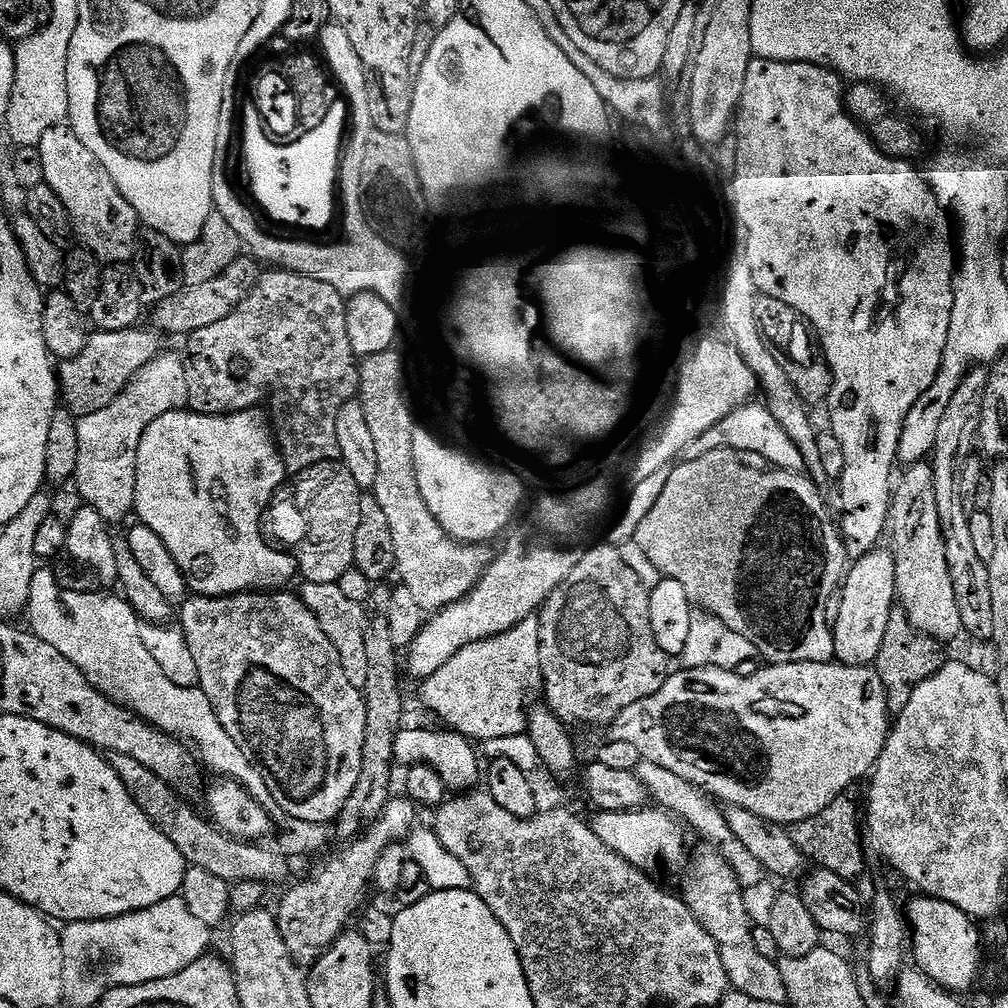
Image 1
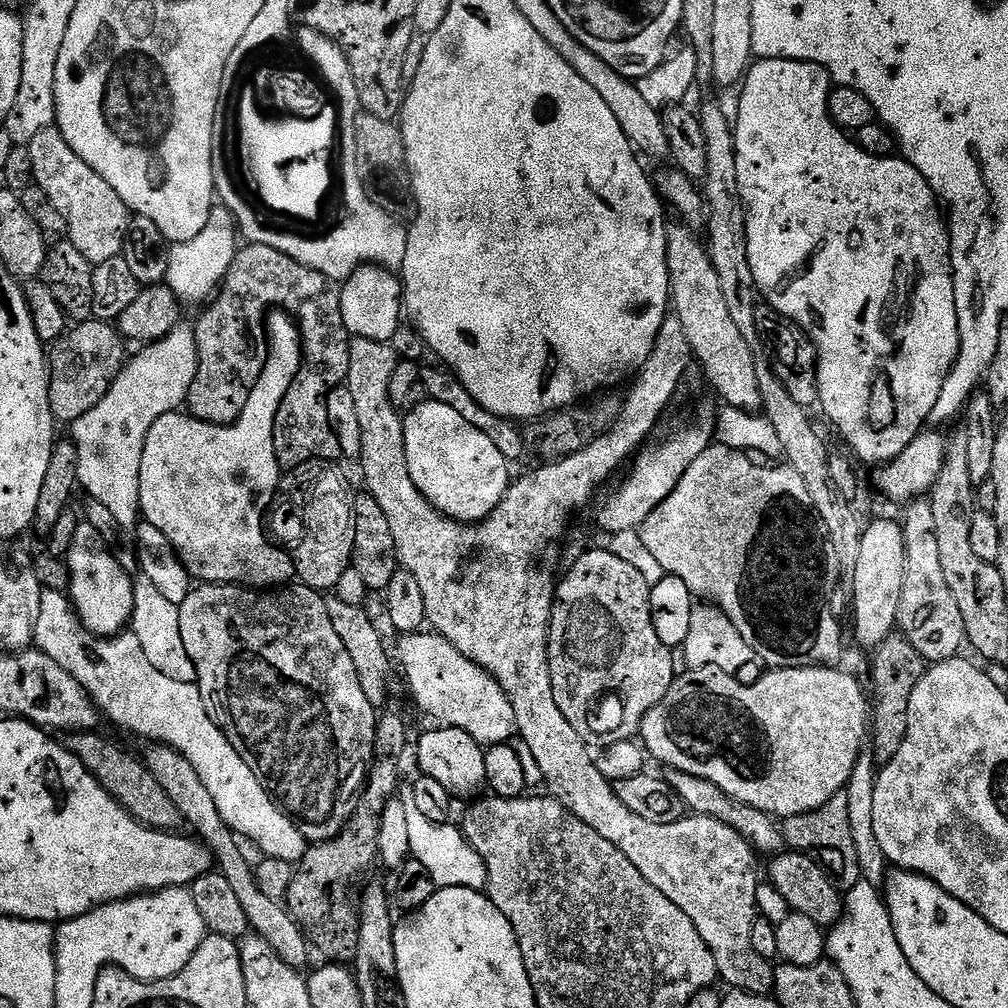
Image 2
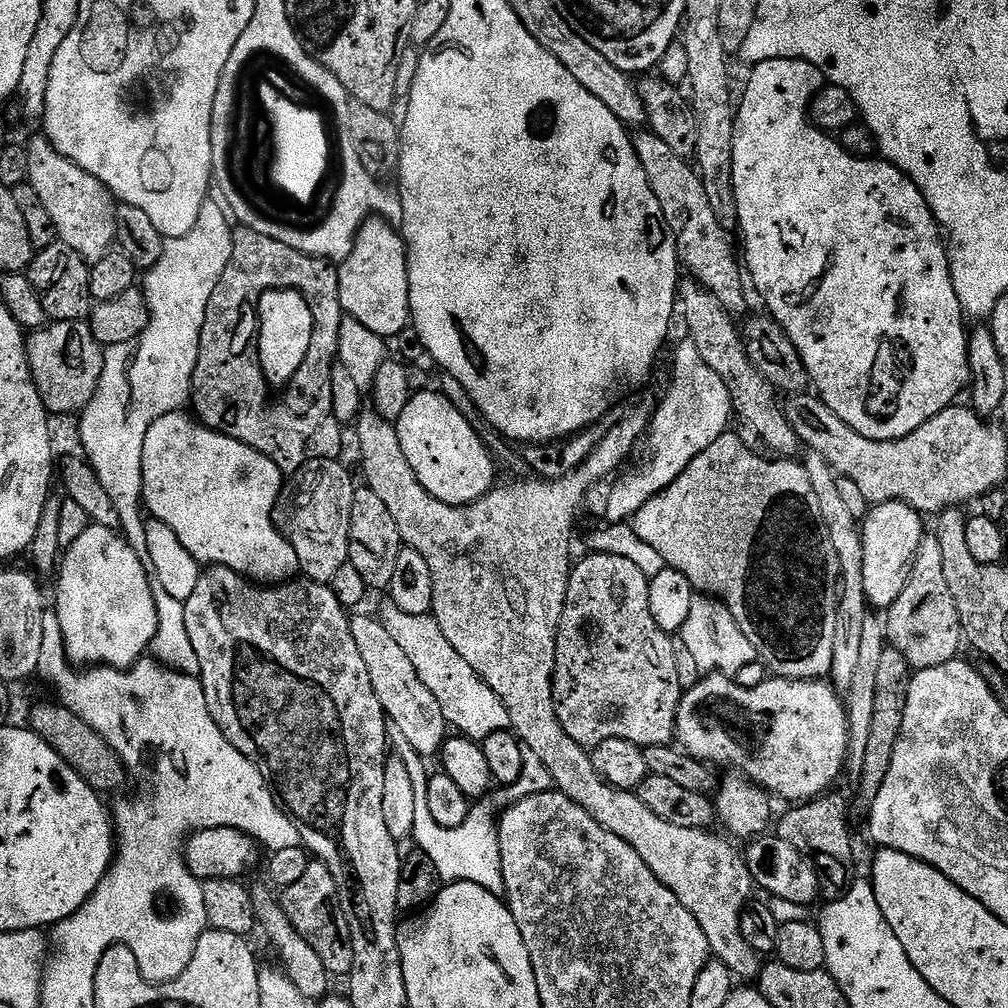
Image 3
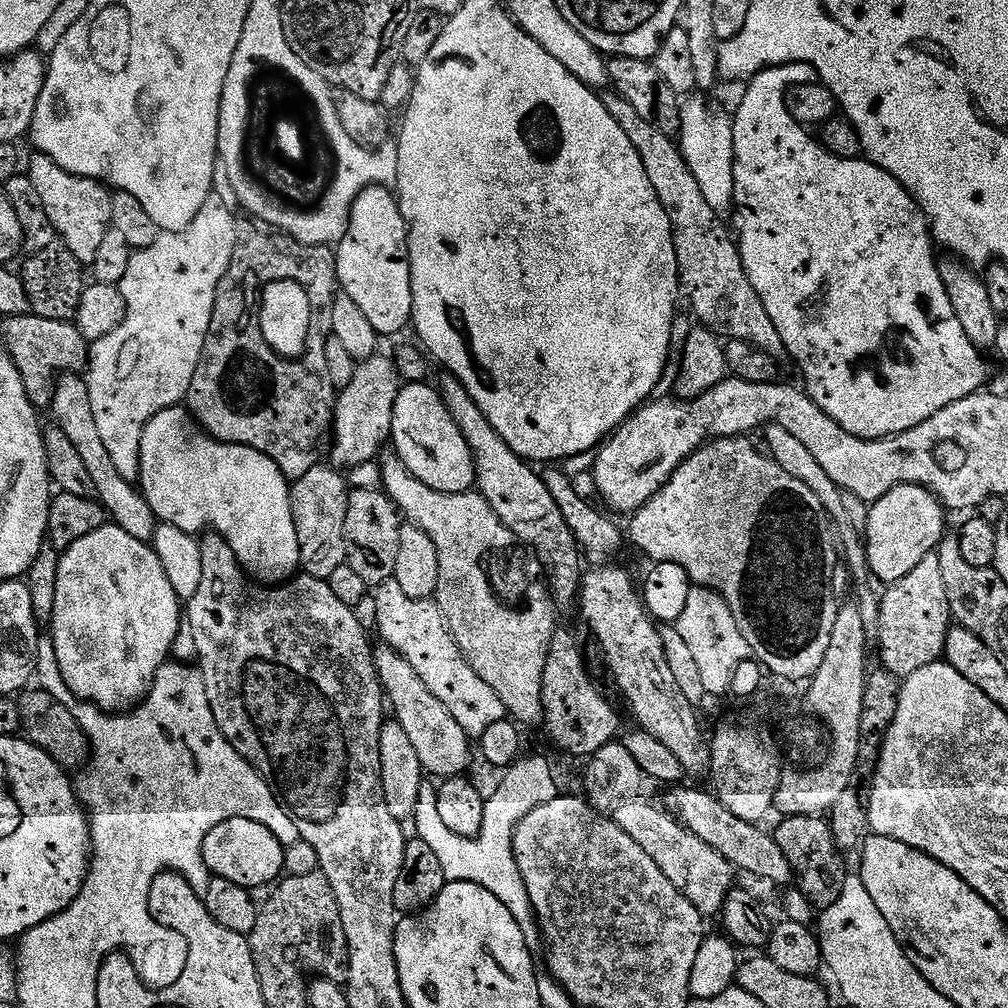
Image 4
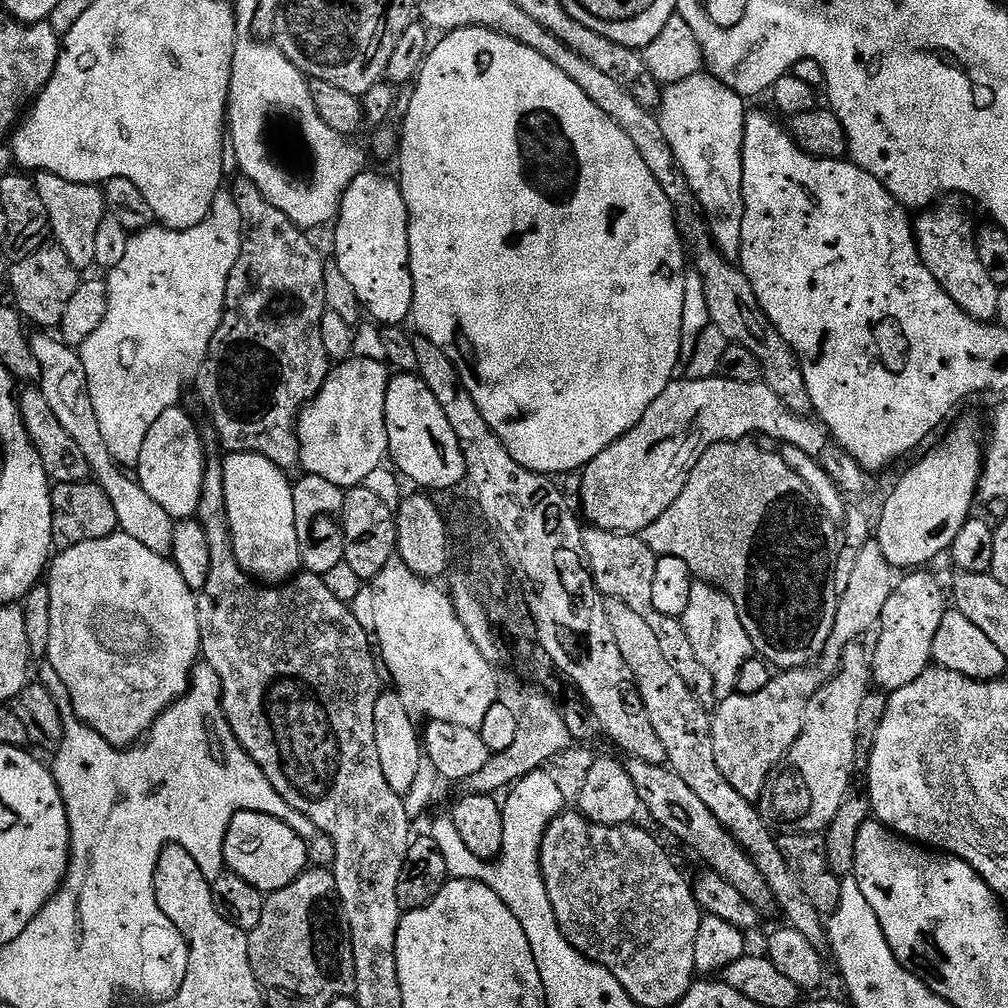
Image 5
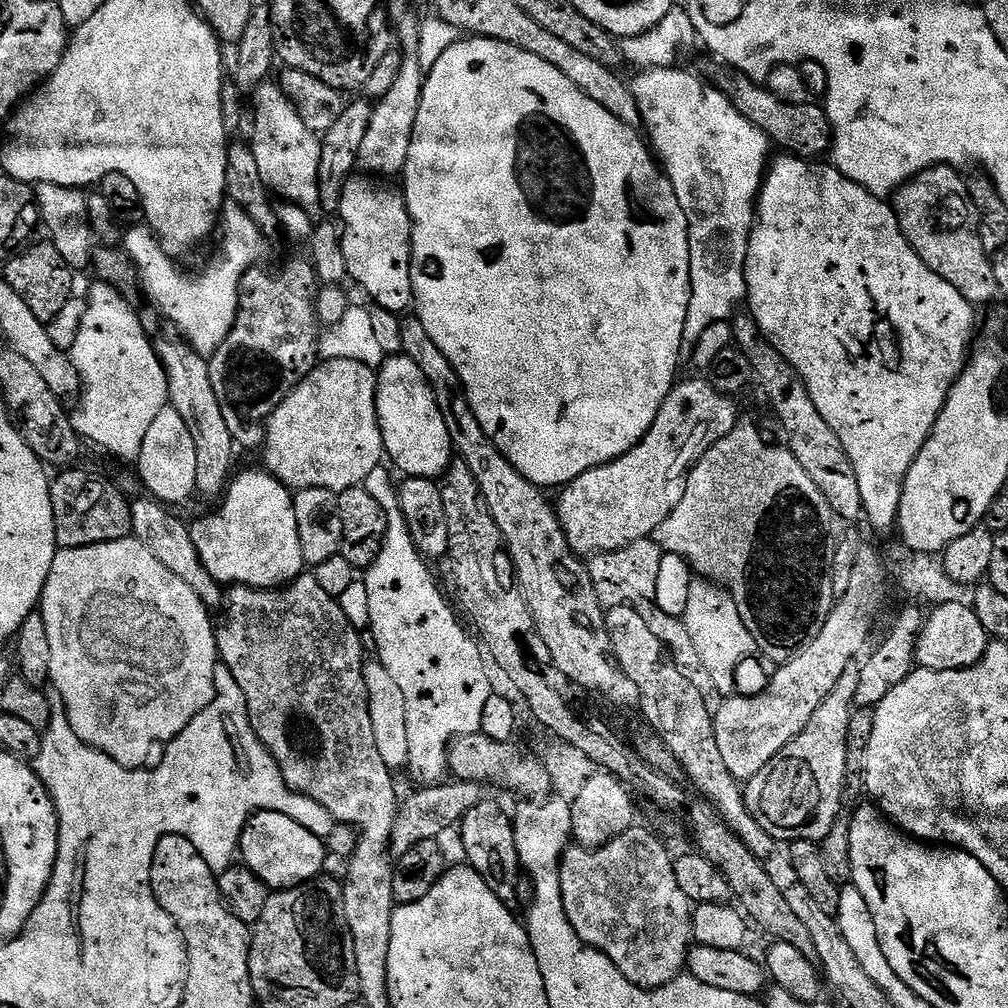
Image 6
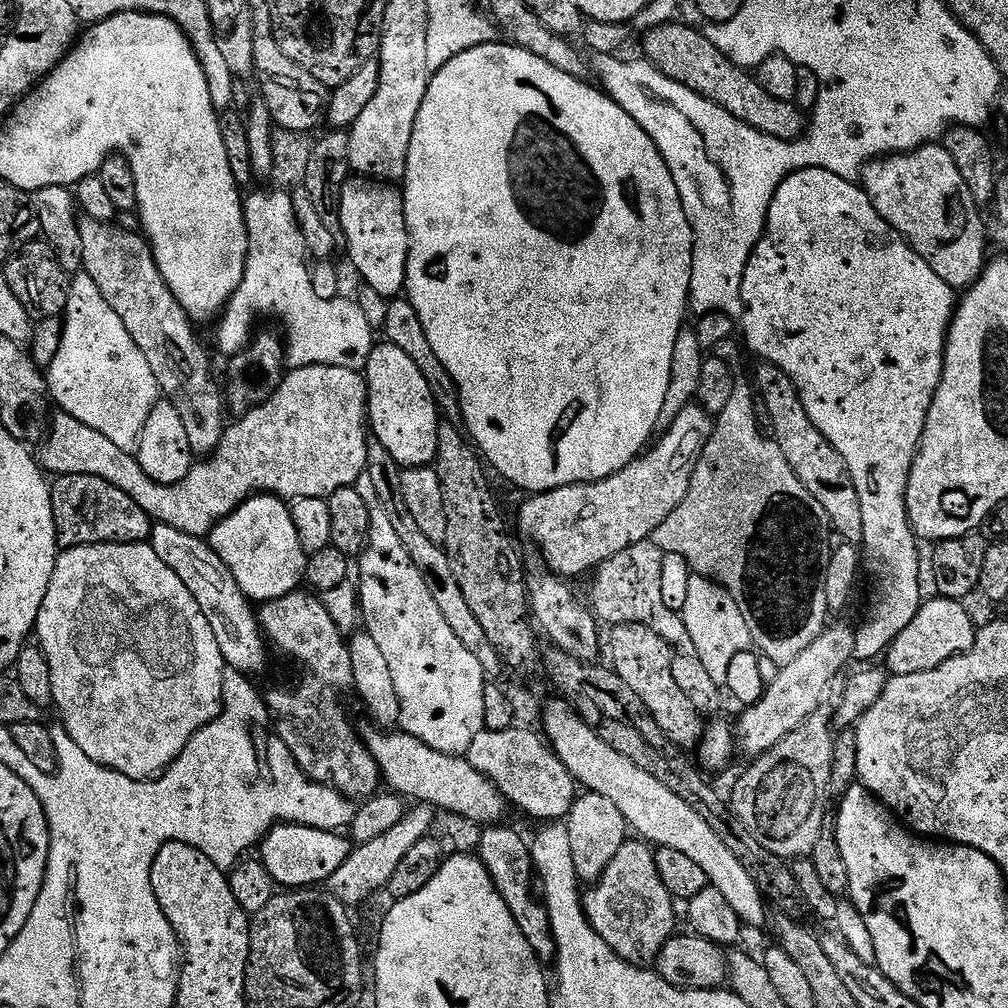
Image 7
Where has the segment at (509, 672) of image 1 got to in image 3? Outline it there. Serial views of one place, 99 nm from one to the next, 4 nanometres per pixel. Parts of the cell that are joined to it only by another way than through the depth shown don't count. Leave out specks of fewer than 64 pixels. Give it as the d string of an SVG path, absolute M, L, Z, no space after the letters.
M384 602L380 612L378 611L378 619L390 638L394 638L394 642L398 642L402 650L406 650L406 658L410 658L416 677L426 686L426 690L430 690L430 694L434 694L445 721L461 737L481 742L495 731L511 729L510 714L506 714L506 706L498 698L498 694L494 694L494 690L486 686L484 679L473 672L472 667L460 657L458 650L454 650L454 646L446 642L446 634L442 634L438 622L431 614L402 614L398 606Z

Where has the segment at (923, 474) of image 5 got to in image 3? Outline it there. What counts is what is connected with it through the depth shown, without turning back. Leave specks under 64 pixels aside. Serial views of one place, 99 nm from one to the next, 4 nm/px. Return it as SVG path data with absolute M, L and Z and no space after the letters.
M891 500L877 504L862 520L862 586L869 605L873 609L887 610L902 594L908 581L908 569L911 568L918 546L926 534L925 517L915 512L909 504L901 500Z

